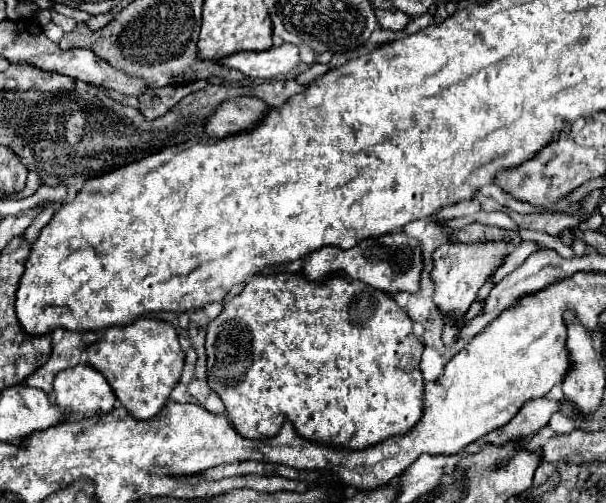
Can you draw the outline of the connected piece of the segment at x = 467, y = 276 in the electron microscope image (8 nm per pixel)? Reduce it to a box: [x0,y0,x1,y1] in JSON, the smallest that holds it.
[431,241,509,319]

